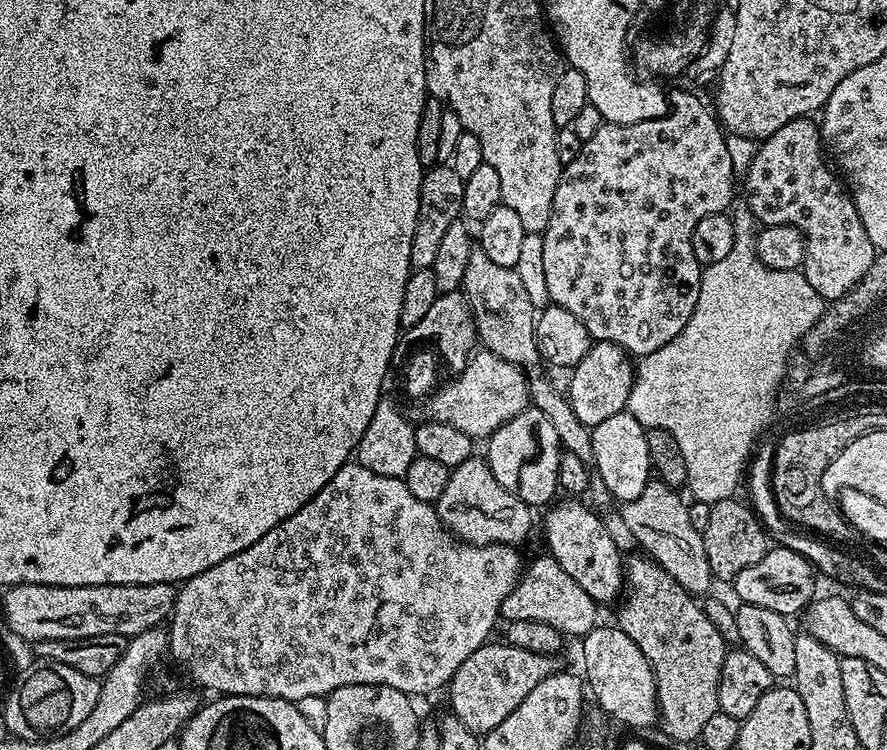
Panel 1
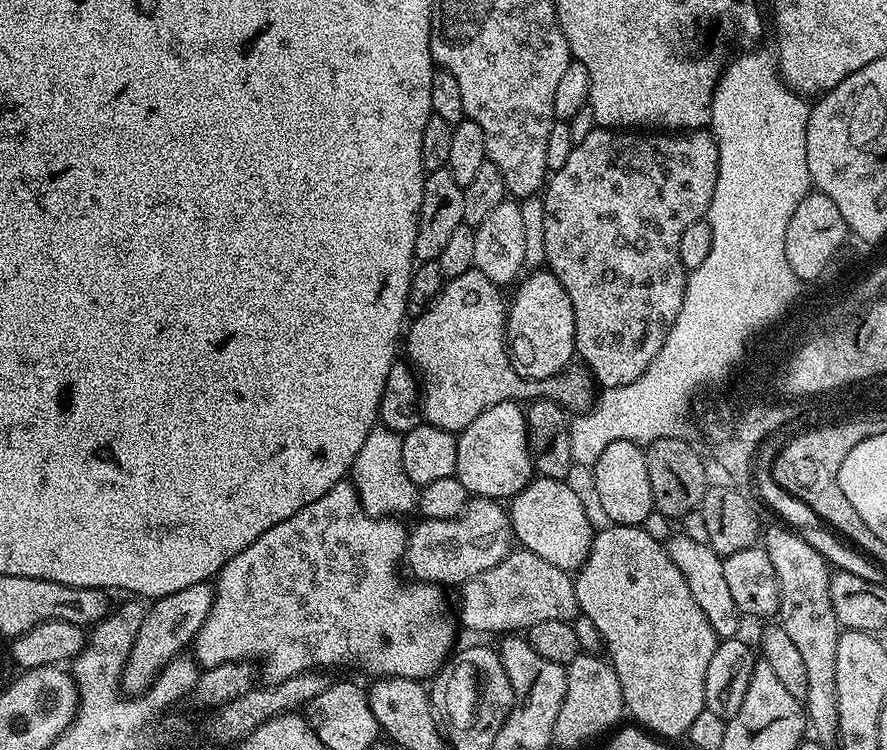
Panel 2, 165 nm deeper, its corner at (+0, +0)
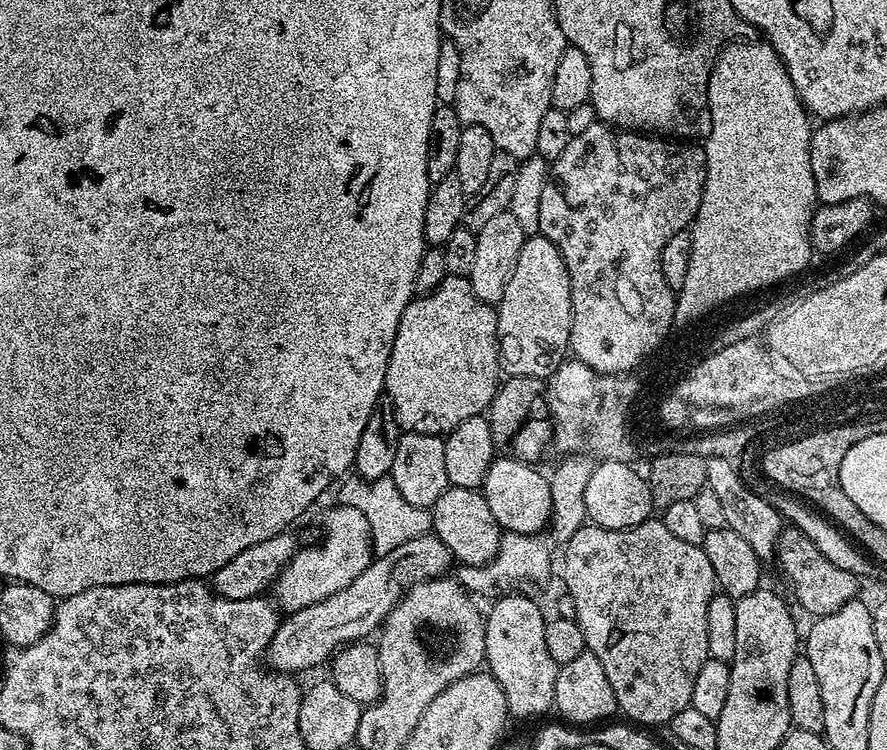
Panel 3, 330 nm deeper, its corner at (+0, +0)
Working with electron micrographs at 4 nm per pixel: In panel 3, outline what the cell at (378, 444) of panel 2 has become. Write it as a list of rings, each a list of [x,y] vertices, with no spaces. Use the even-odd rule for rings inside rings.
[[[350,476],[339,483],[337,490],[337,503],[353,506],[366,515],[366,522],[370,525],[375,555],[385,556],[390,551],[396,550],[398,546],[405,545],[406,542],[413,541],[416,537],[431,533],[431,511],[427,508],[416,507],[406,501],[406,498],[402,498],[402,494],[399,493],[390,476],[376,480],[361,480],[360,477]]]

